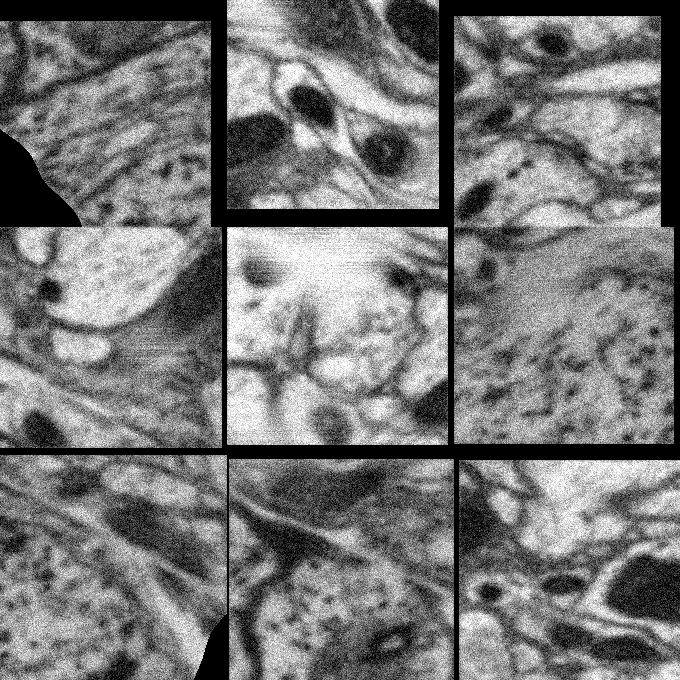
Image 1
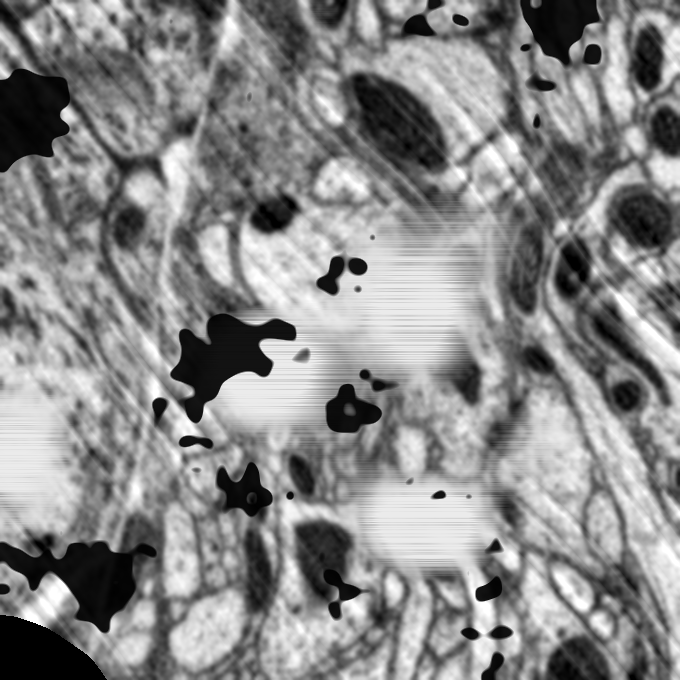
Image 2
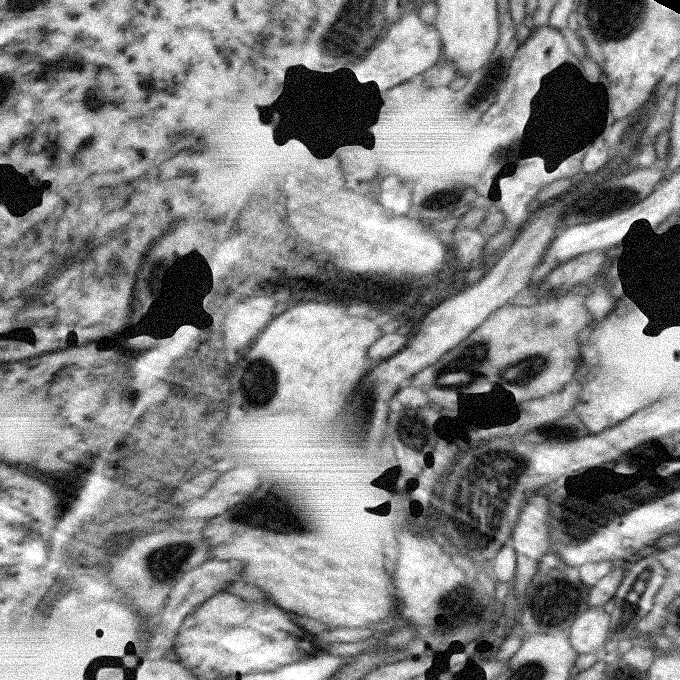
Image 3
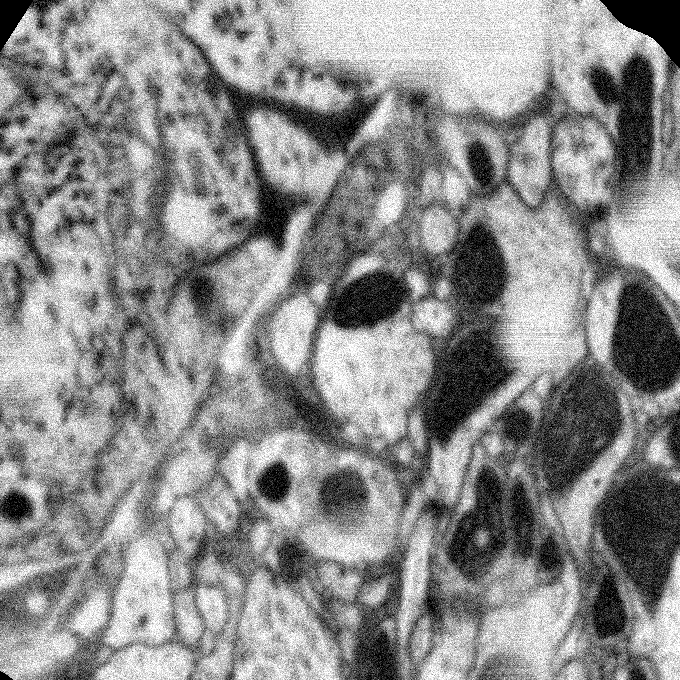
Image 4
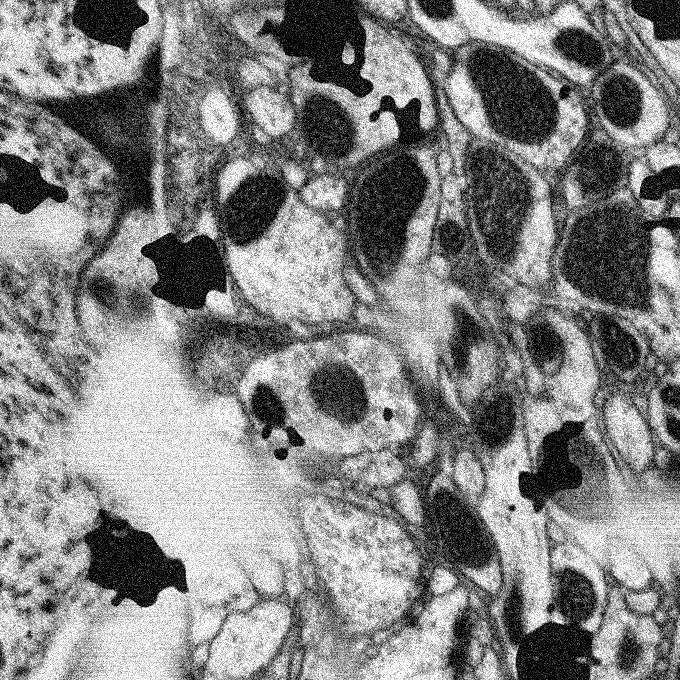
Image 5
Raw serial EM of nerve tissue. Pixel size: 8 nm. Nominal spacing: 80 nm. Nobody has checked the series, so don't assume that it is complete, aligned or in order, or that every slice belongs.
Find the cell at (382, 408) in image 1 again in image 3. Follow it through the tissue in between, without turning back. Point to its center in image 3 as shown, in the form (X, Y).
(196, 587)

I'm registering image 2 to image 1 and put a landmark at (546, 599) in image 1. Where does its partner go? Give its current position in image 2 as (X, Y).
(286, 467)

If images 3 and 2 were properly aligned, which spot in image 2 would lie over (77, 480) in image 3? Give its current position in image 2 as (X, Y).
(208, 34)

